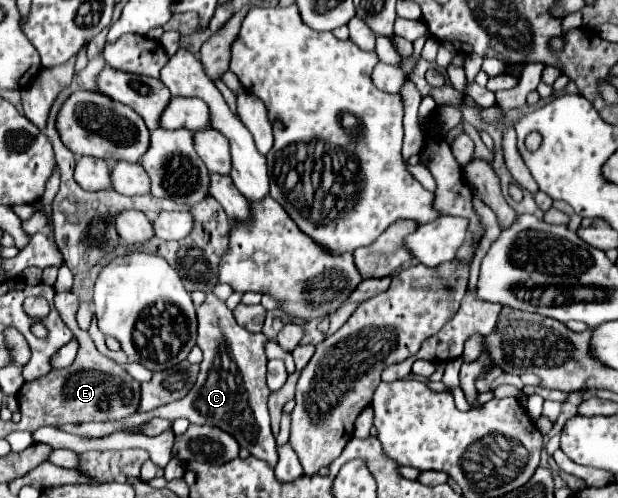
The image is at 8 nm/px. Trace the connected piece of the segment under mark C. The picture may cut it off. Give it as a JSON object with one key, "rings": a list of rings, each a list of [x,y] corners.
{"rings":[[[208,293],[206,301],[196,309],[198,313],[198,339],[196,345],[204,353],[204,361],[200,365],[198,381],[194,383],[192,391],[170,405],[162,405],[154,411],[146,413],[134,413],[120,421],[108,421],[108,423],[76,423],[76,425],[62,425],[60,429],[84,439],[102,439],[118,431],[128,431],[130,427],[138,427],[148,423],[154,417],[176,421],[180,417],[188,419],[194,425],[214,425],[226,433],[230,433],[240,447],[248,449],[250,455],[256,459],[268,461],[272,467],[278,459],[276,455],[276,439],[270,431],[270,417],[268,417],[268,395],[270,389],[266,385],[266,355],[264,355],[264,343],[266,337],[262,333],[250,333],[242,329],[232,311],[226,307],[222,299],[218,299],[214,293]]]}

